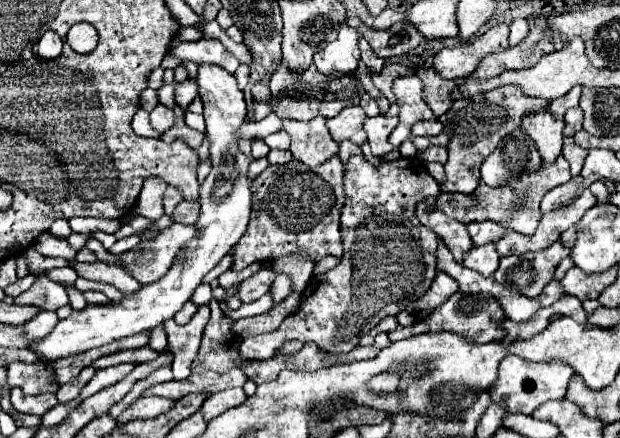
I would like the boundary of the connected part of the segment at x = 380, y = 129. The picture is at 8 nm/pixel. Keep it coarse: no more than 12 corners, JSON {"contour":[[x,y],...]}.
{"contour":[[378,114],[364,122],[374,156],[394,150],[388,136],[398,118]]}

